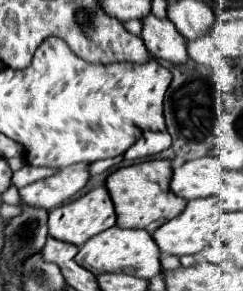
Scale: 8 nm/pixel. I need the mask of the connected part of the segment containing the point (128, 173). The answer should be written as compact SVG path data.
M149 159L129 167L121 167L109 175L105 185L115 205L117 225L127 229L147 229L153 233L157 227L171 221L185 209L187 201L183 197L177 197L169 187L173 175L171 165L173 163L169 159Z

